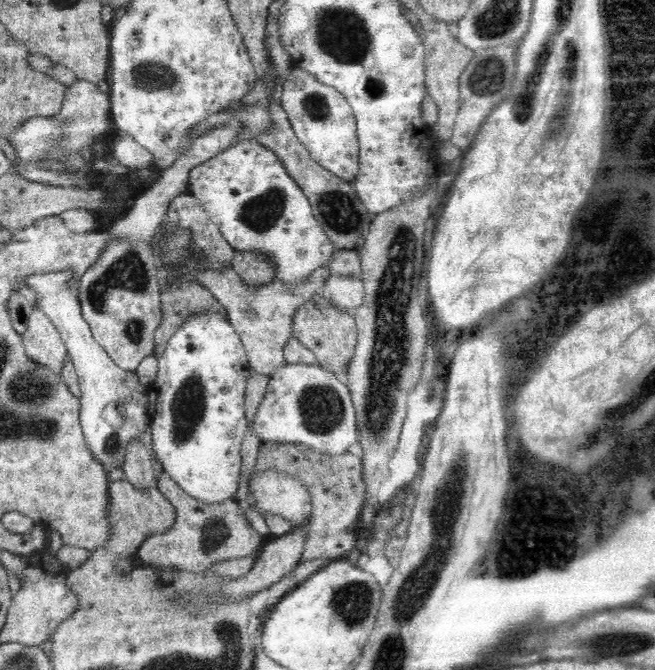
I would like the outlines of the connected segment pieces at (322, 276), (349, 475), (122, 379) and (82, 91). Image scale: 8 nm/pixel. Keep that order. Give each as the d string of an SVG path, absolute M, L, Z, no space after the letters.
M224 267L221 271L200 269L193 272L193 278L206 287L220 304L227 309L227 318L243 342L248 362L253 373L271 375L285 364L284 348L293 337L293 316L296 309L321 292L325 280L330 276L328 268L313 270L295 289L288 289L280 279L274 278L267 285L248 290L234 267Z
M264 442L257 454L255 471L277 470L295 476L302 481L311 496L313 506L304 533L307 542L301 556L303 562L316 558L338 558L350 554L356 538L353 532L348 532L352 524L356 524L358 513L365 502L366 483L362 478L363 459L350 452L338 456L330 456L314 451L303 444L289 442Z
M72 271L51 272L46 274L31 274L26 277L25 286L27 293L40 307L40 310L54 324L56 330L60 332L60 339L66 347L67 354L73 362L77 372L78 384L80 387L80 424L83 435L86 437L86 448L92 451L92 455L100 461L101 465L110 472L112 468L121 468L123 458L126 454L128 443L136 437L141 438L145 428L150 425L150 398L151 393L148 386L140 384L138 375L135 372L120 368L113 358L94 339L90 325L84 319L80 299L78 298L78 282L72 282Z
M79 79L69 86L69 92L62 101L62 110L54 116L34 116L26 120L10 138L10 144L18 157L27 162L39 164L42 160L61 162L68 173L82 172L86 177L94 173L90 164L95 161L89 145L100 135L106 134L115 126L110 112L111 101L108 93L101 92L92 82Z

